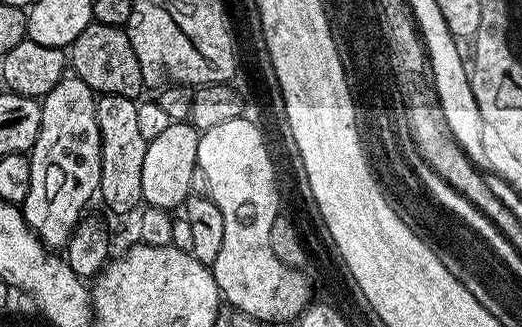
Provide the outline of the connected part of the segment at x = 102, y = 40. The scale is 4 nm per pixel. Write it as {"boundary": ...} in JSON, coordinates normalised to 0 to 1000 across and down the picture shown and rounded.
{"boundary":[[[180,61],[172,67],[163,98],[155,98],[155,110],[148,110],[148,122],[132,144],[132,202],[190,294],[215,287],[264,303],[266,284],[278,272],[262,159],[255,159],[255,135],[241,89],[226,80],[193,73]]]}

